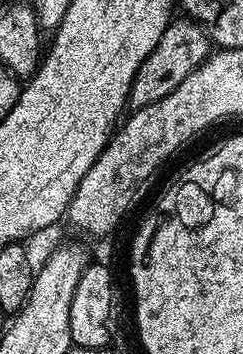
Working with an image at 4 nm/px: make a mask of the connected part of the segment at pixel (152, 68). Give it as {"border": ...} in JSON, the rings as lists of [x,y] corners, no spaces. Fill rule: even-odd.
{"border":[[[176,18],[168,23],[165,33],[161,33],[161,41],[157,41],[157,49],[145,57],[141,69],[137,69],[137,77],[131,86],[129,100],[132,108],[153,105],[153,101],[161,101],[161,97],[169,97],[193,69],[202,65],[203,60],[212,54],[213,44],[206,31],[193,19]],[[179,19],[179,20],[178,20]]]}

